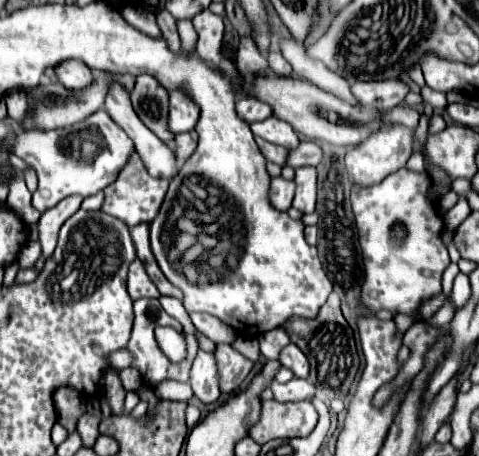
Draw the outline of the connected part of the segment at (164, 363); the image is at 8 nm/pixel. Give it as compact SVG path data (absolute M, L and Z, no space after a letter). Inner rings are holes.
M144 297L144 299L134 301L134 315L136 315L136 319L134 319L134 329L132 329L132 335L130 335L130 341L128 341L126 349L132 353L132 367L140 371L144 385L148 385L150 389L156 389L156 387L158 387L162 381L166 381L166 379L174 379L174 381L188 383L188 381L190 381L190 367L192 367L192 361L194 361L194 357L196 357L196 351L198 351L198 339L196 339L194 335L188 335L188 337L186 337L186 343L188 343L188 357L186 357L186 361L174 365L174 363L170 363L170 361L164 357L164 353L158 349L158 343L156 343L156 339L154 339L154 329L156 329L158 325L170 325L170 327L182 331L182 325L180 325L174 317L170 317L168 313L164 313L164 309L162 309L162 305L160 305L158 299L146 299L146 297Z

